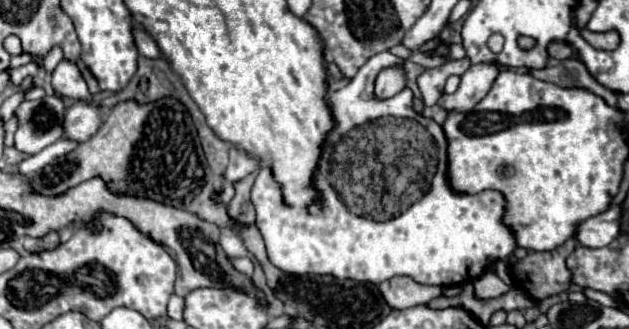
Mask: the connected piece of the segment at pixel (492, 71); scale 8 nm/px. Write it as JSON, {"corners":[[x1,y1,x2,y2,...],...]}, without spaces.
{"corners":[[488,62,474,64,460,76,460,80,462,80,460,88,454,94,442,94,438,104,444,110,466,112,488,94,488,90,492,88,498,74,500,74,500,70,494,64,488,64]]}

